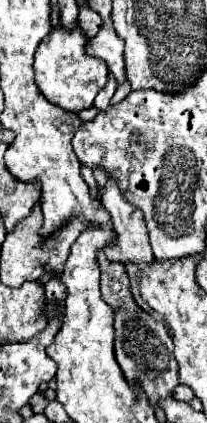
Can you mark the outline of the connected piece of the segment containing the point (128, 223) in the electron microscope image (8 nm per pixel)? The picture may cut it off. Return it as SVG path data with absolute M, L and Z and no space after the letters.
M108 182L108 186L102 190L100 202L110 212L112 230L116 234L116 244L104 250L108 260L120 264L152 264L154 254L148 242L142 212L138 208L132 208L132 204L120 196L120 190L112 182Z

